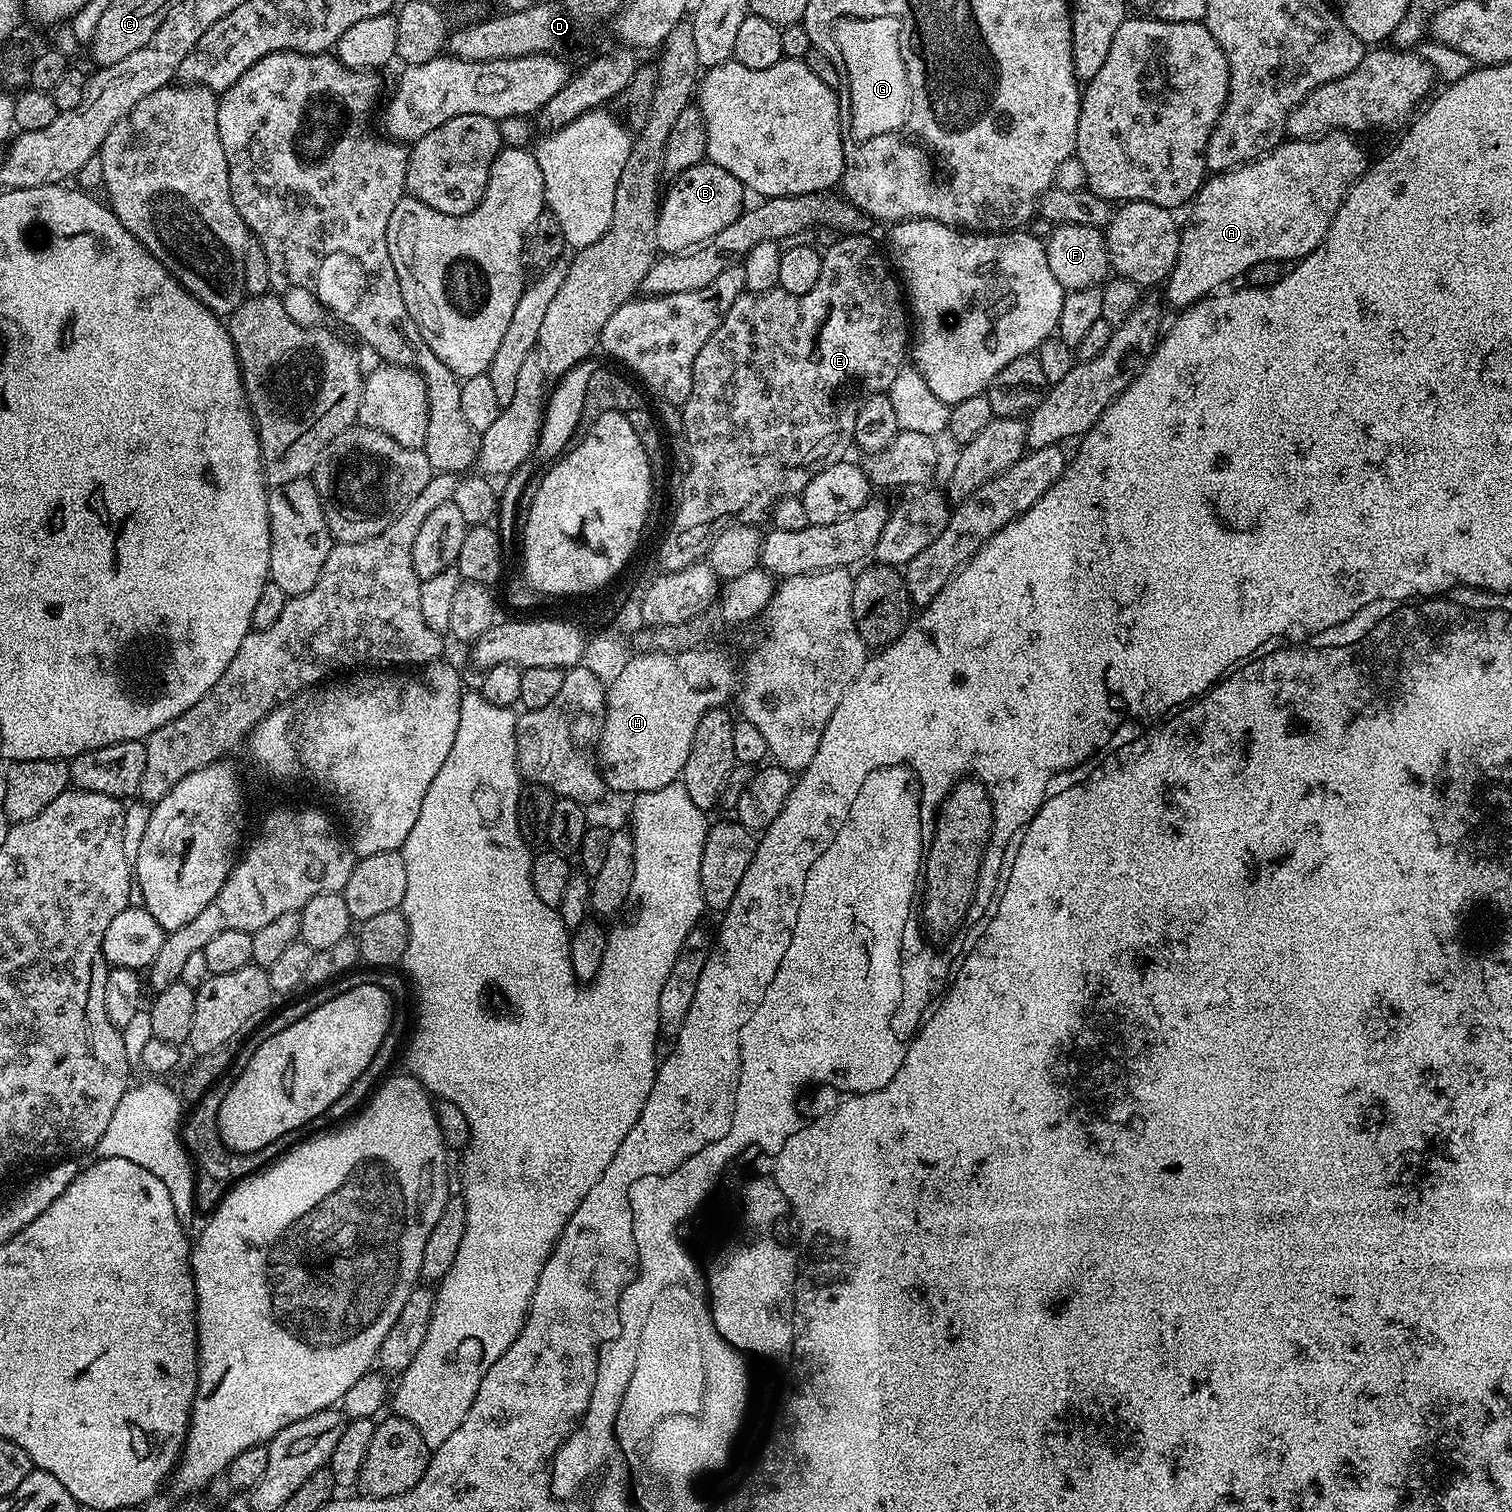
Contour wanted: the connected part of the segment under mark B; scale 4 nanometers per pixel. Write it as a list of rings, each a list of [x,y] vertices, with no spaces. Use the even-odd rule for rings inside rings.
[[[705,162],[698,166],[690,166],[685,172],[679,173],[672,185],[667,185],[660,202],[658,214],[658,249],[661,253],[687,252],[689,248],[703,244],[714,234],[726,230],[730,222],[739,218],[745,207],[744,185],[734,178],[722,166]]]

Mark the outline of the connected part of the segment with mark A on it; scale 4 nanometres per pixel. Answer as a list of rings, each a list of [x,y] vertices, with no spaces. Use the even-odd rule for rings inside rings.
[[[1328,132],[1326,135],[1318,136],[1314,140],[1294,140],[1288,138],[1285,139],[1284,143],[1279,144],[1273,152],[1266,153],[1258,160],[1251,160],[1249,164],[1242,164],[1239,168],[1234,168],[1230,172],[1218,172],[1209,175],[1204,183],[1201,184],[1200,191],[1196,193],[1194,199],[1191,201],[1190,209],[1192,208],[1192,213],[1188,216],[1188,225],[1185,223],[1180,233],[1178,258],[1174,262],[1172,272],[1162,288],[1165,298],[1176,307],[1176,310],[1190,308],[1199,300],[1203,300],[1213,295],[1217,290],[1223,289],[1227,285],[1224,284],[1227,280],[1232,280],[1235,276],[1243,277],[1250,270],[1250,266],[1254,266],[1258,262],[1266,262],[1267,260],[1295,262],[1309,256],[1326,238],[1326,234],[1332,225],[1332,219],[1338,214],[1338,210],[1342,206],[1345,196],[1348,194],[1348,189],[1370,167],[1370,159],[1368,160],[1367,154],[1360,149],[1360,144],[1356,140],[1359,139],[1347,132]]]

